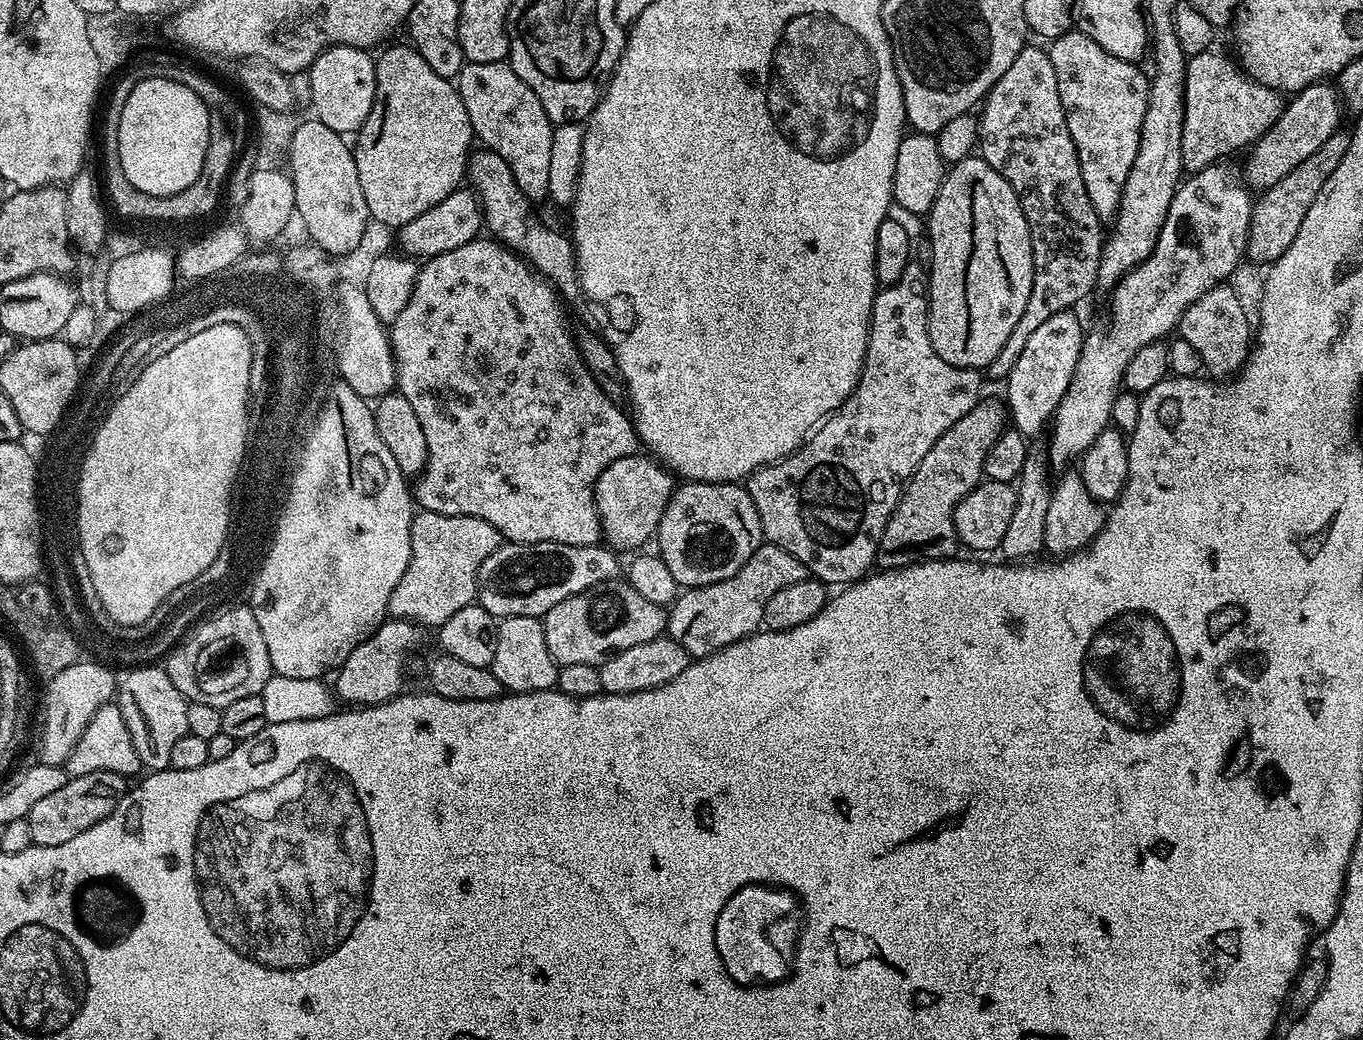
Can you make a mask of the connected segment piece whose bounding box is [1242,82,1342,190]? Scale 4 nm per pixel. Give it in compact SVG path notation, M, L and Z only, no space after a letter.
M1321 82L1306 86L1287 101L1282 115L1266 135L1251 145L1247 153L1248 165L1242 168L1247 183L1253 189L1265 190L1274 186L1290 173L1294 166L1305 161L1310 154L1323 146L1341 127L1342 97L1331 83Z

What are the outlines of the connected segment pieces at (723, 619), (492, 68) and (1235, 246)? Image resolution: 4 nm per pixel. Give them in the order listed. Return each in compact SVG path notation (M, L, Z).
M762 543L750 558L730 578L706 586L698 586L681 591L675 602L667 609L668 627L666 635L669 640L678 642L689 657L709 656L726 646L751 636L764 623L766 602L793 582L809 579L810 573L790 550L782 550L777 544Z
M507 62L465 63L458 77L458 87L466 114L470 114L475 139L479 143L481 140L485 149L491 149L505 160L525 198L531 202L547 201L554 125L546 110L542 110L538 94L534 94L518 74L514 74L512 65Z
M1217 162L1206 166L1200 172L1191 173L1176 189L1174 198L1170 202L1170 210L1166 210L1166 218L1162 222L1162 230L1158 234L1158 242L1152 253L1142 263L1131 268L1117 282L1115 288L1111 289L1109 296L1112 297L1108 300L1108 321L1101 328L1087 329L1082 342L1082 354L1070 378L1070 386L1050 421L1052 438L1046 442L1046 451L1049 465L1053 469L1067 469L1072 459L1073 463L1083 456L1085 450L1094 442L1094 438L1098 438L1102 430L1110 427L1111 406L1121 387L1126 366L1134 358L1134 354L1138 354L1142 346L1163 341L1164 335L1171 328L1173 331L1179 325L1184 311L1194 302L1198 302L1202 294L1225 283L1245 259L1254 196L1251 196L1253 193L1242 179L1241 173L1237 169L1236 172L1228 162Z

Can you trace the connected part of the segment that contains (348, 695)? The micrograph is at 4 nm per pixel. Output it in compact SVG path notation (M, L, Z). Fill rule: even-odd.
M385 619L379 630L372 636L367 636L353 650L350 658L340 665L335 673L336 684L334 692L337 697L345 700L348 706L367 706L370 704L385 704L395 696L401 695L404 684L404 663L408 655L416 648L420 640L421 629L410 620Z

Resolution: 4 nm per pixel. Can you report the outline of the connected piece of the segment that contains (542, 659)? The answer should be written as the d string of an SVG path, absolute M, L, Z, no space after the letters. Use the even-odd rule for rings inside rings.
M505 616L498 623L498 646L491 666L494 678L509 693L546 692L556 688L558 665L546 646L544 621L538 616Z

